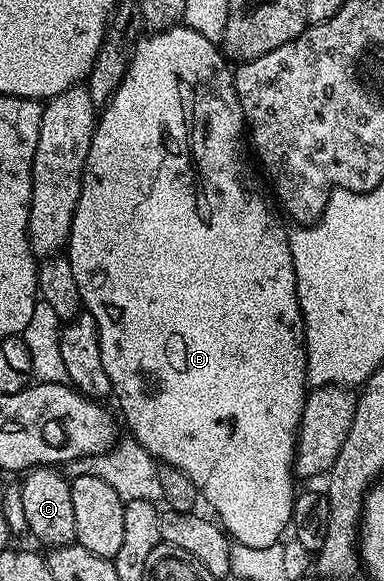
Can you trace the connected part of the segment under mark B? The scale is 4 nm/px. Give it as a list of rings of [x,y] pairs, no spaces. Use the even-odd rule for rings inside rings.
[[[185,25],[148,33],[139,40],[132,50],[128,72],[96,120],[96,132],[90,141],[90,153],[84,166],[82,189],[74,209],[66,258],[70,261],[70,269],[74,269],[74,279],[78,281],[83,310],[90,311],[96,322],[102,365],[110,376],[112,395],[120,402],[120,411],[132,430],[129,431],[131,438],[139,441],[142,449],[149,451],[153,459],[168,463],[174,469],[182,469],[182,473],[194,481],[199,498],[212,506],[211,514],[236,543],[243,543],[250,549],[266,549],[277,546],[281,542],[280,534],[289,530],[292,505],[298,494],[298,487],[292,484],[292,479],[296,430],[300,427],[308,387],[304,318],[300,312],[300,299],[296,296],[289,228],[284,228],[285,220],[278,214],[277,208],[268,204],[240,148],[240,134],[245,134],[246,124],[236,96],[234,71],[228,66],[229,60],[215,42]]]

